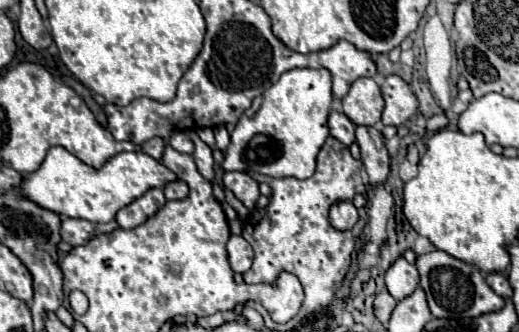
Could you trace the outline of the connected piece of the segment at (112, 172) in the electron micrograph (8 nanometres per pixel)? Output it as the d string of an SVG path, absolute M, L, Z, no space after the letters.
M61 146L49 148L43 164L33 174L25 176L21 192L39 206L71 218L83 218L89 222L109 222L117 210L137 200L151 188L165 188L169 182L179 180L169 168L145 152L121 152L113 156L101 170L83 164Z

